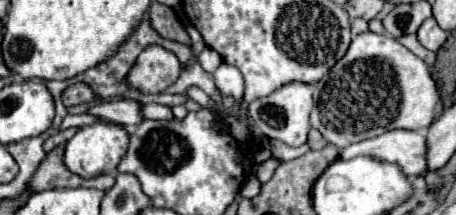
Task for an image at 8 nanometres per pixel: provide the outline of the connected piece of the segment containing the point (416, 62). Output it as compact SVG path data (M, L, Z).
M362 32L352 38L348 52L314 84L310 124L338 150L384 134L386 130L424 130L432 124L440 104L430 66L388 34Z

